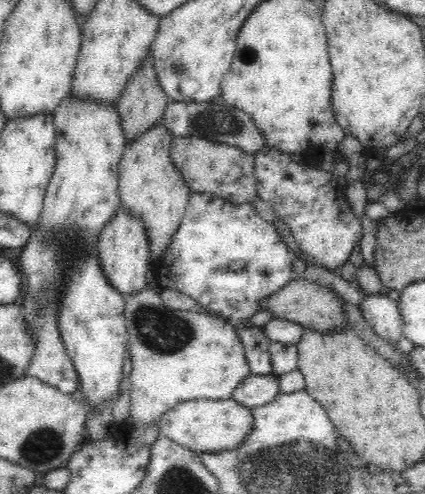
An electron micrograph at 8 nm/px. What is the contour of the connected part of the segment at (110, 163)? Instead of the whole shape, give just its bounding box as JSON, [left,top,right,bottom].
[19,92,126,394]

